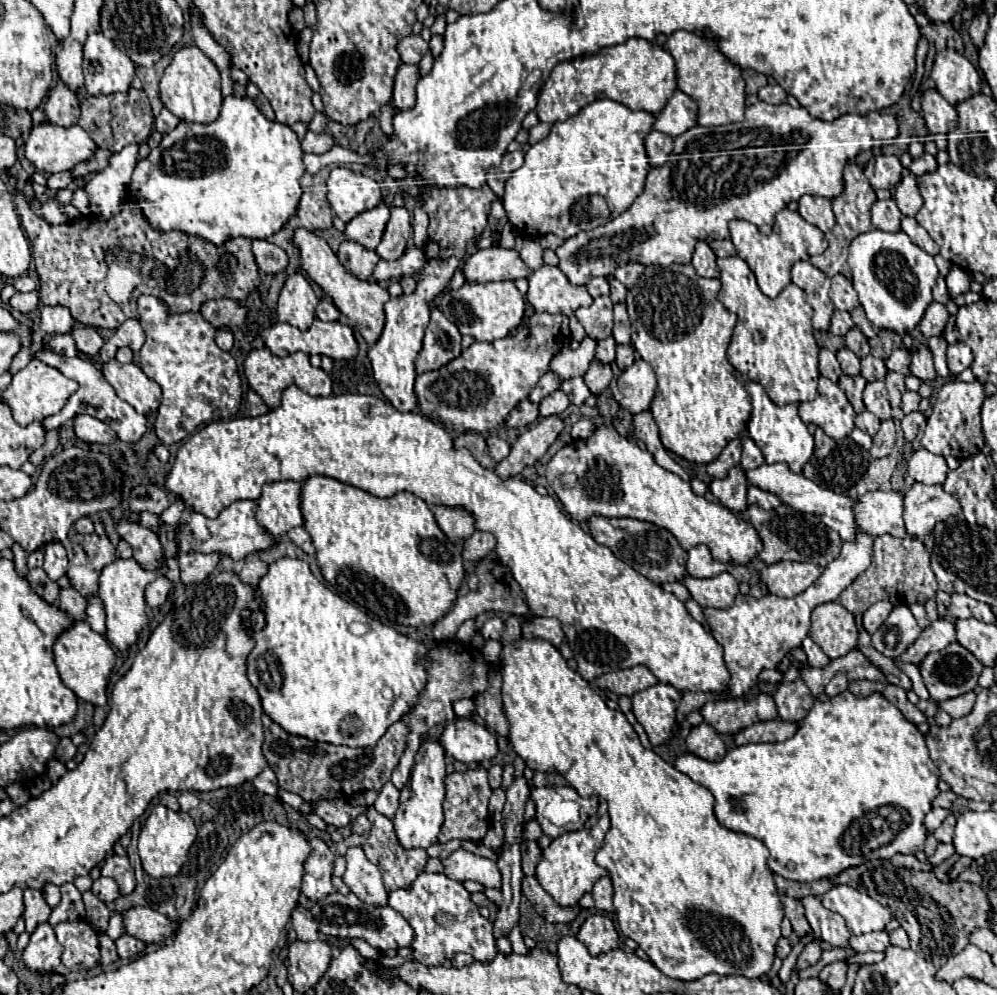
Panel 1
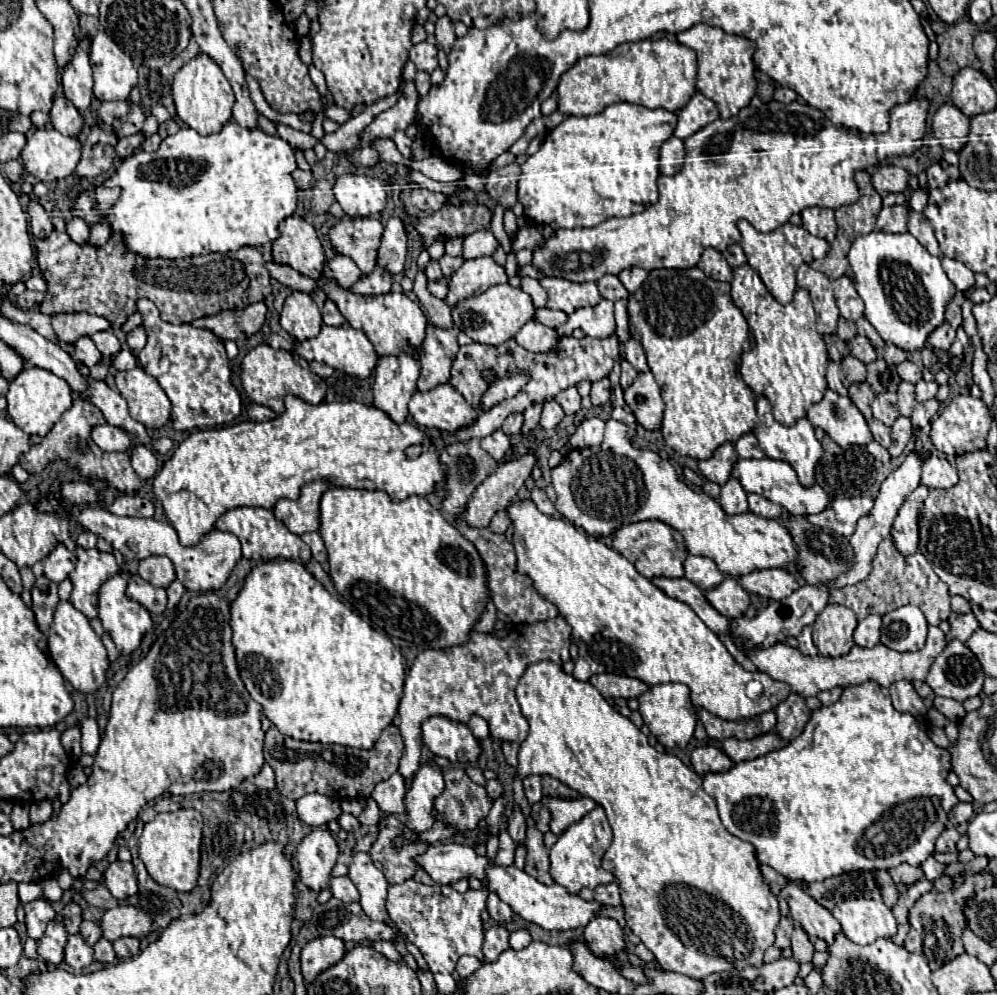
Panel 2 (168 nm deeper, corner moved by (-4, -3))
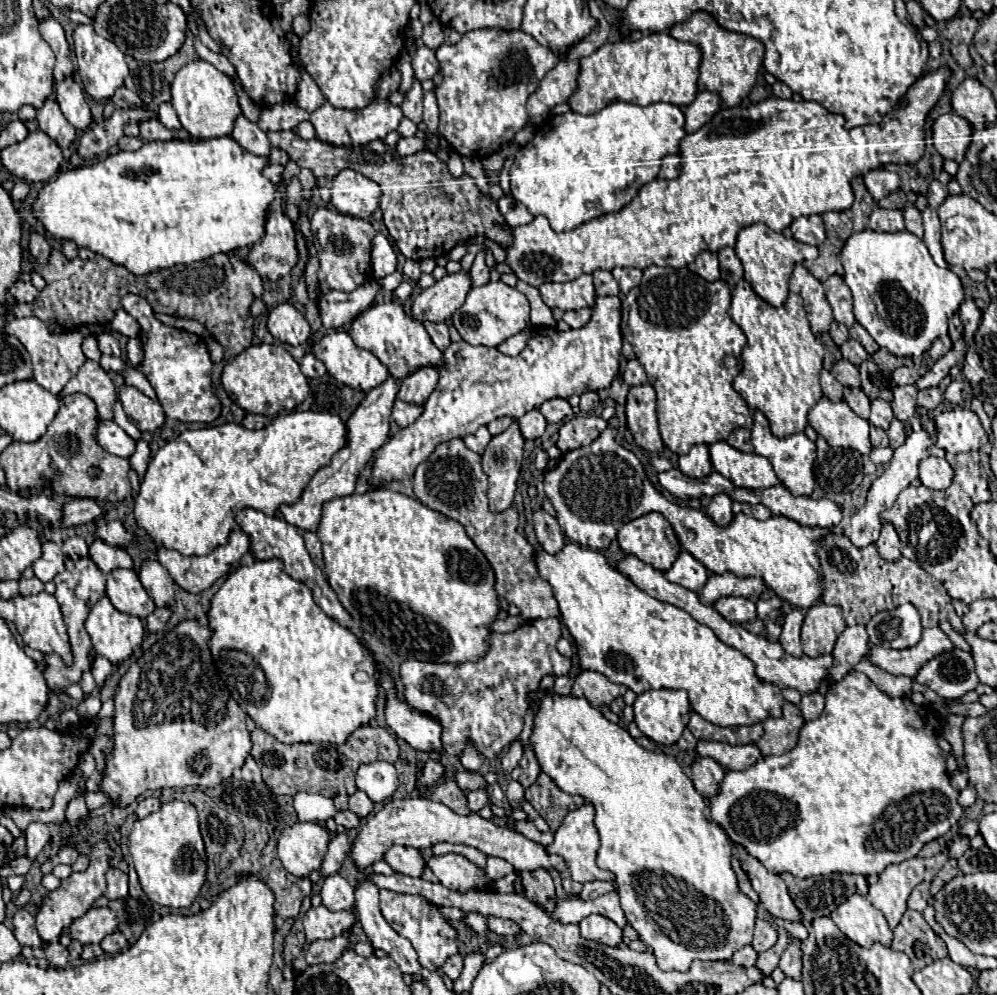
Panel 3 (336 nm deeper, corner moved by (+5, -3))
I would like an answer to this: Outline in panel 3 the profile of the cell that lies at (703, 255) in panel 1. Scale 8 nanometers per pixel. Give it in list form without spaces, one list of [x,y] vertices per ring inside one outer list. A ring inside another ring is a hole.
[[[700,252],[696,256],[696,260],[692,264],[688,264],[688,268],[694,274],[700,274],[704,280],[714,282],[720,278],[720,270],[718,270],[718,254],[714,252]]]

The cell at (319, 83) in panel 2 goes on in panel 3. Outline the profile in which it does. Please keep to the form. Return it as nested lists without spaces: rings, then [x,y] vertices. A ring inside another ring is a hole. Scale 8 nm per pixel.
[[[376,98],[372,104],[368,104],[362,110],[344,110],[344,108],[334,108],[330,102],[324,102],[318,110],[310,114],[310,122],[316,130],[316,138],[322,142],[328,142],[332,146],[364,146],[374,140],[384,140],[388,132],[396,130],[400,120],[404,118],[400,106]]]

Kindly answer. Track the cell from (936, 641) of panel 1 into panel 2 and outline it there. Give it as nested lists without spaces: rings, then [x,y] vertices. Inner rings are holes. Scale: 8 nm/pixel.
[[[971,612],[953,618],[949,624],[951,624],[951,628],[949,628],[949,632],[945,634],[947,640],[959,640],[959,642],[967,642],[969,636],[971,636],[971,634],[977,630],[977,626],[979,626],[979,622],[975,620],[975,616],[973,616]]]

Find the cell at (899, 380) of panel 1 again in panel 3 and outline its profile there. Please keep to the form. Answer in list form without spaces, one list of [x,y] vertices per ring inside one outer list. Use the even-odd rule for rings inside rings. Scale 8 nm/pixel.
[[[898,386],[894,388],[894,400],[892,400],[892,410],[894,416],[902,422],[914,416],[916,412],[916,386]]]

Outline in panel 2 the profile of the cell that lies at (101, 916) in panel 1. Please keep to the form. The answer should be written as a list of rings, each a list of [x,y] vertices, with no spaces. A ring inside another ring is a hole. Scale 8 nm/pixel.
[[[83,920],[80,925],[80,934],[84,940],[91,947],[102,937],[102,930],[99,922],[93,922],[90,920]]]

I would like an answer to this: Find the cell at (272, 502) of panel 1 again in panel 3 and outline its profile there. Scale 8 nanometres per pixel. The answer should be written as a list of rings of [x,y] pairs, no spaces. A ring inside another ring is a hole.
[[[388,378],[384,384],[372,388],[364,402],[358,406],[358,410],[352,414],[352,418],[346,422],[348,426],[348,442],[344,444],[344,448],[340,448],[330,466],[320,468],[312,480],[308,482],[306,490],[302,492],[300,500],[296,504],[284,504],[280,506],[280,514],[286,522],[290,522],[292,526],[300,528],[300,530],[308,530],[308,532],[316,532],[318,524],[320,524],[320,516],[322,516],[322,504],[334,498],[344,498],[354,494],[354,486],[356,480],[360,476],[360,470],[364,470],[364,466],[370,462],[374,450],[378,450],[386,440],[388,440],[388,430],[390,430],[390,412],[392,412],[392,404],[396,400],[396,392],[398,392],[398,380]]]

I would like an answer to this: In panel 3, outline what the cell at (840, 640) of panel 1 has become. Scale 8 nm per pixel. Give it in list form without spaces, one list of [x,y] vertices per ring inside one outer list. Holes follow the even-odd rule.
[[[814,604],[806,610],[806,618],[802,624],[802,650],[806,656],[822,656],[830,654],[836,638],[846,628],[842,618],[842,610],[838,606]]]

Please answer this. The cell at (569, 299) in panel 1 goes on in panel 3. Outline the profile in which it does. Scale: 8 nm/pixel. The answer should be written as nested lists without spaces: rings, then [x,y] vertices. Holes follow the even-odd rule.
[[[582,274],[572,282],[556,284],[546,282],[540,286],[540,294],[546,306],[560,310],[580,310],[584,306],[594,304],[594,284],[592,274]]]

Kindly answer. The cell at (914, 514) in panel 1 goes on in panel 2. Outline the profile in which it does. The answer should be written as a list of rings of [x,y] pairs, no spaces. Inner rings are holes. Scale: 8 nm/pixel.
[[[919,486],[905,498],[903,506],[899,508],[899,514],[893,522],[893,540],[901,554],[915,554],[919,550],[917,518],[921,516],[921,502],[925,502],[927,496],[927,486]]]

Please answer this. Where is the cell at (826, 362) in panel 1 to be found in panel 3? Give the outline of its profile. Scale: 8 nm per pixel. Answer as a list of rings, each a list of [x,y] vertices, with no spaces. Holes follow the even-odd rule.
[[[822,370],[820,384],[822,384],[822,392],[824,392],[824,396],[828,400],[832,400],[832,402],[840,402],[842,400],[842,386],[828,370]]]

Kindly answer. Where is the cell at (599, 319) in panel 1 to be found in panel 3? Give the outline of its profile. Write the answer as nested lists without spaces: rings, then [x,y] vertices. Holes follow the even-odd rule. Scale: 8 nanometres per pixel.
[[[590,308],[568,310],[568,312],[564,312],[563,320],[570,328],[582,328],[590,320]]]

